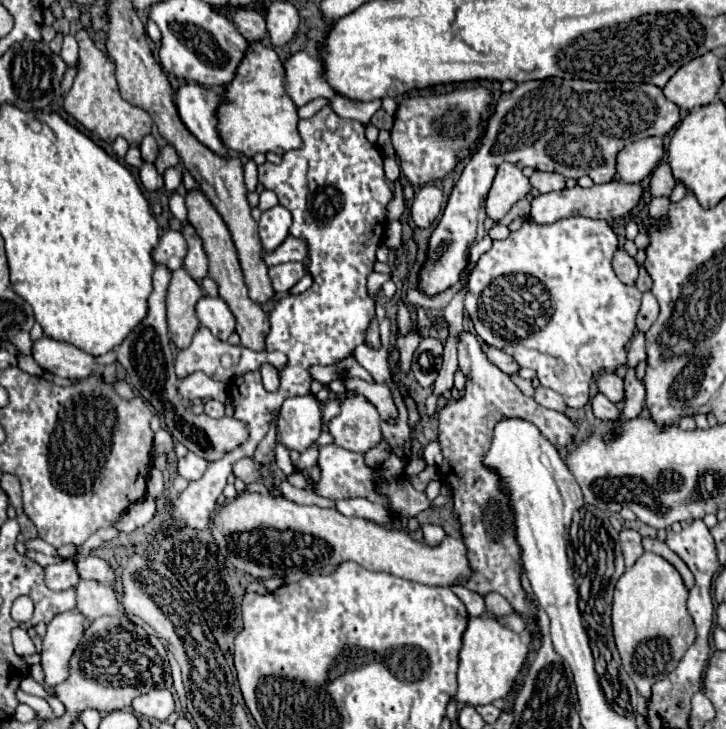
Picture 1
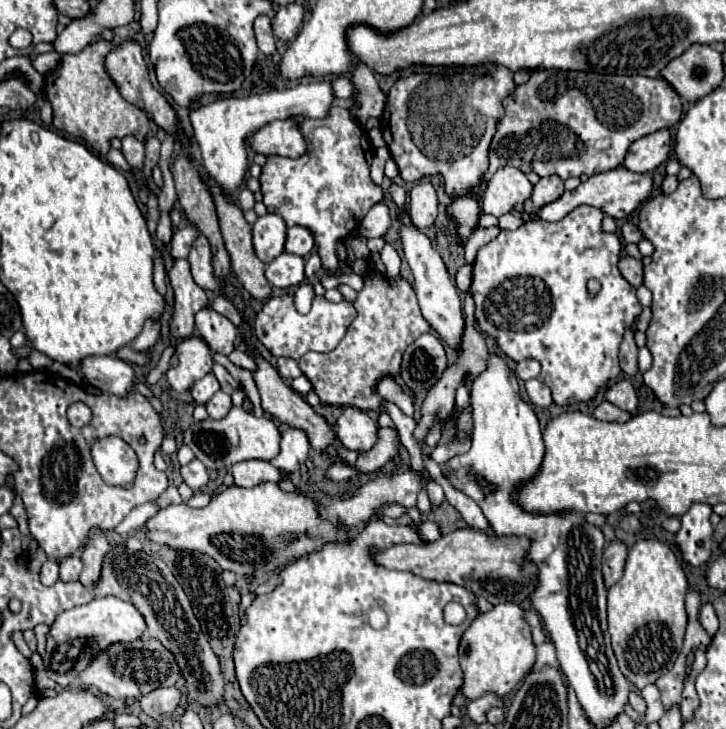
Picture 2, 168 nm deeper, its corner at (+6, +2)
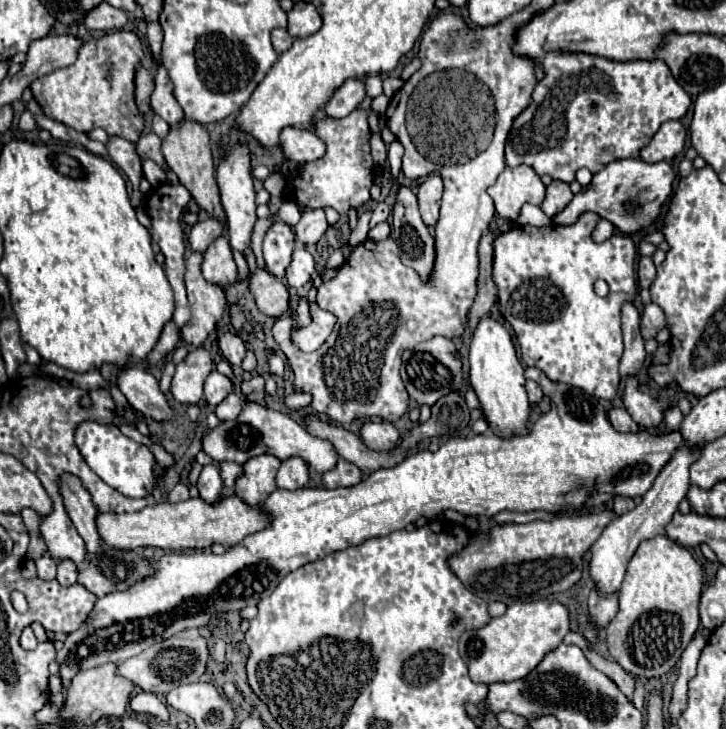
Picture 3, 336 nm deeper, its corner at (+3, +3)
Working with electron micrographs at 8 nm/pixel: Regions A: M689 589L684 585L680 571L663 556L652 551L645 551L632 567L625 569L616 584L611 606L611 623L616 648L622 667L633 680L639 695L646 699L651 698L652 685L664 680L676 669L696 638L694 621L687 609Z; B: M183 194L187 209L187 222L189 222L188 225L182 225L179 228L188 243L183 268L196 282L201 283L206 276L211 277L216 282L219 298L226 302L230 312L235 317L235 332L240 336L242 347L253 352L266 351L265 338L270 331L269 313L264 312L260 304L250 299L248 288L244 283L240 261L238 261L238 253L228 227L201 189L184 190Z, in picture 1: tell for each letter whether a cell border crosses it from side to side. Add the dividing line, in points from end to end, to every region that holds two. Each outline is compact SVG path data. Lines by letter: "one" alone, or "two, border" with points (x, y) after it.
A: one
B: two, border (188, 224), (194, 228), (202, 241), (202, 247), (207, 256), (207, 272), (209, 275)

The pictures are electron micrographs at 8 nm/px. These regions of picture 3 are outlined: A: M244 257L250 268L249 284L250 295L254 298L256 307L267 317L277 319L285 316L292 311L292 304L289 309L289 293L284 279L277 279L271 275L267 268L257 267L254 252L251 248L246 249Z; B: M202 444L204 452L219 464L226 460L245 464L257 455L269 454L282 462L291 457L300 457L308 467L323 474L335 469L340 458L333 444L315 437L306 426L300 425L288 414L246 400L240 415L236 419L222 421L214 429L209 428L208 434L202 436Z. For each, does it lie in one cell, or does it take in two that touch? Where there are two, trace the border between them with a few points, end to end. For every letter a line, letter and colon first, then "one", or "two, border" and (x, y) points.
A: one
B: one

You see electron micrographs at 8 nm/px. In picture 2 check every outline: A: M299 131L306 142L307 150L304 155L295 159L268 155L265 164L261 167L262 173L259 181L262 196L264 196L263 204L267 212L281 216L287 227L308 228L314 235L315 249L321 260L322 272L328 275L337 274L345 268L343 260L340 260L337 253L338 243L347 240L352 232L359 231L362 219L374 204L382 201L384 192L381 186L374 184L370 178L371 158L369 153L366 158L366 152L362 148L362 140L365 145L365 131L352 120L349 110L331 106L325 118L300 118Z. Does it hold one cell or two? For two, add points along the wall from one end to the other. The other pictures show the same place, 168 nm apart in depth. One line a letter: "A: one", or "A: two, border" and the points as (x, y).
A: one

